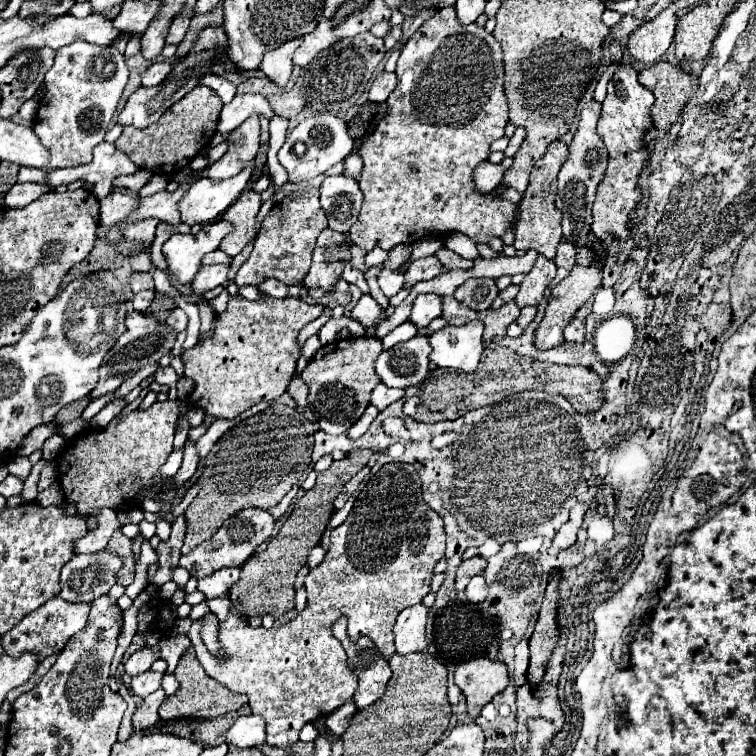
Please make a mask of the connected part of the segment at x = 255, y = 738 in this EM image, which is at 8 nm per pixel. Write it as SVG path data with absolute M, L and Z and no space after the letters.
M240 716L234 720L234 724L222 732L226 744L238 746L238 748L250 748L250 746L262 746L266 742L264 732L264 720L260 716Z

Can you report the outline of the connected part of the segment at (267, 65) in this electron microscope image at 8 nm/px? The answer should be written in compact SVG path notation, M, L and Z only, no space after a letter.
M288 40L280 48L264 54L260 70L278 88L284 88L288 78L290 78L290 72L292 72L292 52L298 48L298 44L300 44L300 40Z

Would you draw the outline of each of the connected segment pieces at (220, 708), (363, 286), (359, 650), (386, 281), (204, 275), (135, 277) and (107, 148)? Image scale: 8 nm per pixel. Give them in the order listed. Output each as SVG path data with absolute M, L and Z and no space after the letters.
M186 648L176 670L174 670L176 680L180 682L180 688L176 694L166 696L164 702L158 708L158 714L162 720L180 720L180 718L214 718L226 712L234 712L238 710L248 698L244 694L234 694L232 690L224 688L222 684L216 684L216 680L212 680L204 668L198 664L196 656L194 656L194 648Z
M343 262L342 278L348 283L355 284L363 294L369 294L369 288L364 273L356 269L350 262Z
M338 620L334 626L334 636L342 642L346 654L348 654L348 666L354 670L358 678L358 688L352 696L358 710L374 704L386 690L386 684L390 680L390 666L380 656L374 642L366 636L358 638L356 642L346 632L346 620Z
M382 270L378 274L378 284L386 298L392 298L402 288L402 282L404 282L404 274L398 270Z
M220 264L220 266L208 266L208 268L200 268L200 272L196 274L192 286L196 294L204 294L206 290L212 290L220 284L224 284L228 280L228 264Z
M134 272L130 276L130 288L132 292L140 292L140 290L148 290L148 288L154 288L154 280L152 280L152 274L150 272Z
M102 142L94 148L94 160L84 166L76 168L56 168L46 172L44 182L52 188L60 184L70 184L74 180L80 180L84 184L92 184L92 190L98 198L104 198L110 188L112 180L122 174L136 174L138 166L120 150L116 150L114 144Z

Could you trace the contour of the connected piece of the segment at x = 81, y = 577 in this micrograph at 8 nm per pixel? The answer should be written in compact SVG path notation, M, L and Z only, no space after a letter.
M110 552L76 554L60 570L62 590L58 596L68 602L90 604L94 598L108 594L118 570L120 560Z

